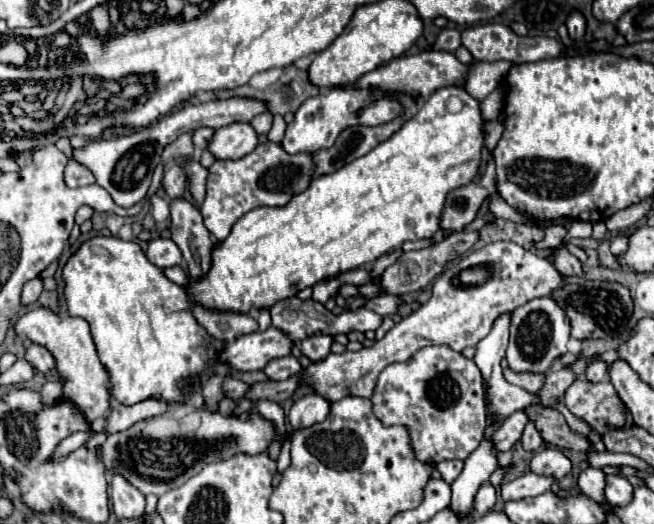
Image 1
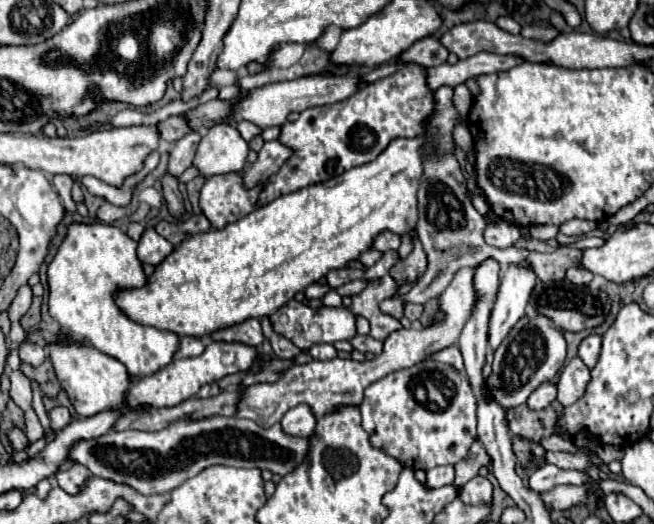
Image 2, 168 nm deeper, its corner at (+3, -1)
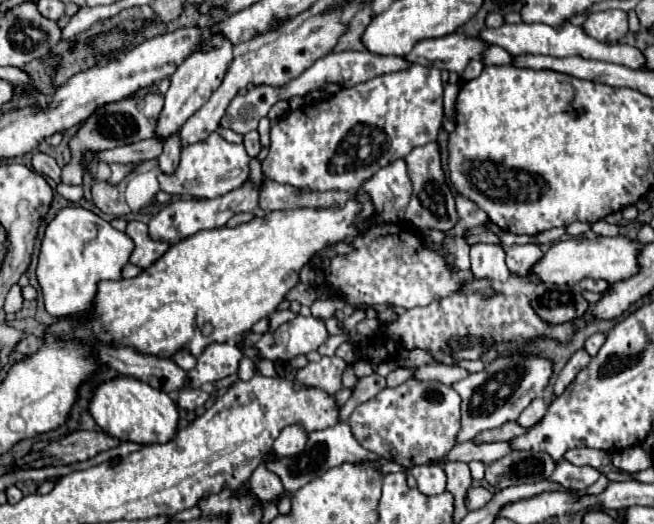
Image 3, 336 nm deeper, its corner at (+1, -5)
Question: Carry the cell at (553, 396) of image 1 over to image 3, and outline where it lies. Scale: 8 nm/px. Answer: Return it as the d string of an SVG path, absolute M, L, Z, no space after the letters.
M539 397L539 399L533 399L533 401L529 403L529 407L519 415L517 423L519 423L521 427L531 427L531 425L535 425L535 423L545 415L545 409L547 409L547 405L543 403L541 397Z

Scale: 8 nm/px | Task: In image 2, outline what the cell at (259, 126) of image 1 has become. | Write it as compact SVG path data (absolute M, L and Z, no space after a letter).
M241 121L241 123L237 125L237 129L239 129L239 133L241 133L241 137L243 137L245 141L251 141L253 137L261 135L261 129L259 129L255 123L249 123L249 121Z

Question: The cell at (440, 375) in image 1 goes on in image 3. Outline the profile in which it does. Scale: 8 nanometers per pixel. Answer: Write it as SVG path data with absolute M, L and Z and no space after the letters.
M409 379L399 387L385 387L373 399L361 403L347 423L361 447L385 457L387 461L413 467L443 457L455 445L461 419L459 405L461 397L457 397L449 385Z

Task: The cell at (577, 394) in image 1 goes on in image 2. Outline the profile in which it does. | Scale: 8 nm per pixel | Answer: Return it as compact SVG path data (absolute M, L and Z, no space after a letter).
M575 357L569 365L563 367L563 373L557 381L557 389L559 389L557 401L563 407L573 405L575 401L579 401L585 395L589 381L591 381L589 369L583 365L583 361L579 361L579 357Z

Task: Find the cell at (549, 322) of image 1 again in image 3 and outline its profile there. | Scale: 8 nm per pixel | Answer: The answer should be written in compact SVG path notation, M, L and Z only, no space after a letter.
M499 357L487 365L485 371L473 373L451 387L461 395L461 429L457 433L457 443L471 441L477 433L485 429L501 427L507 421L517 421L521 411L535 399L543 395L543 389L551 377L551 361L543 357Z

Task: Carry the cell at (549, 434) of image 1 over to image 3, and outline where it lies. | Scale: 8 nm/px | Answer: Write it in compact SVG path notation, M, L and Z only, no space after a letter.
M509 421L509 423L501 425L501 427L497 427L497 429L489 429L489 431L483 431L483 433L479 433L479 435L473 439L473 443L509 441L509 439L513 439L513 437L521 435L521 433L525 433L525 429L523 429L521 425L517 425L515 421Z

